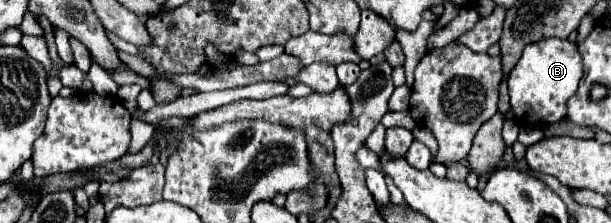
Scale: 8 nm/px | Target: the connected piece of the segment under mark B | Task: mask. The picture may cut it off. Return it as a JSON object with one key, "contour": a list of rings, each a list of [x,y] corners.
{"contour":[[[559,37],[529,43],[509,73],[509,95],[517,123],[545,127],[549,123],[561,121],[567,113],[565,103],[577,91],[581,77],[583,61],[575,43]]]}

